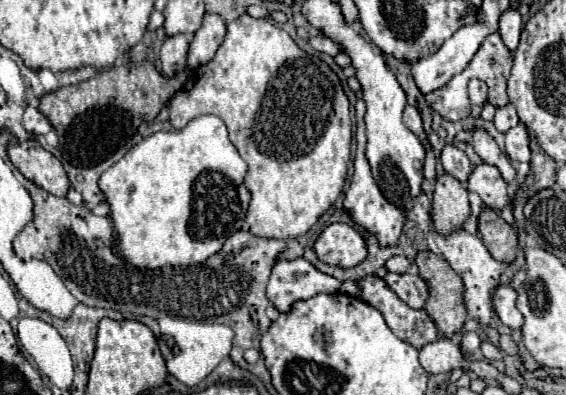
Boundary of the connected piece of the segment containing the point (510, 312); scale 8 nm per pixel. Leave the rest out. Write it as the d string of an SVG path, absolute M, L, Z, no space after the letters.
M500 286L494 292L494 312L508 328L520 328L524 322L520 310L516 308L516 296L516 290L510 286Z

